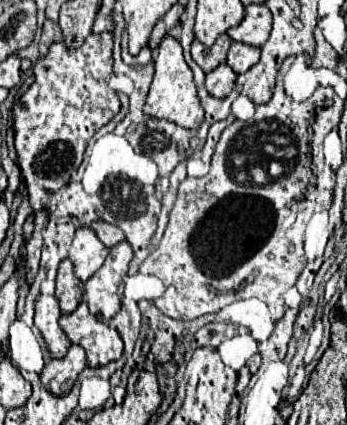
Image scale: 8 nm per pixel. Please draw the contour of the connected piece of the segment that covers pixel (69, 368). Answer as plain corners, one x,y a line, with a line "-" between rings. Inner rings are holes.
72,345
66,357
46,363
42,371
42,385
54,395
64,395
72,389
78,373
86,365
86,351
80,345

